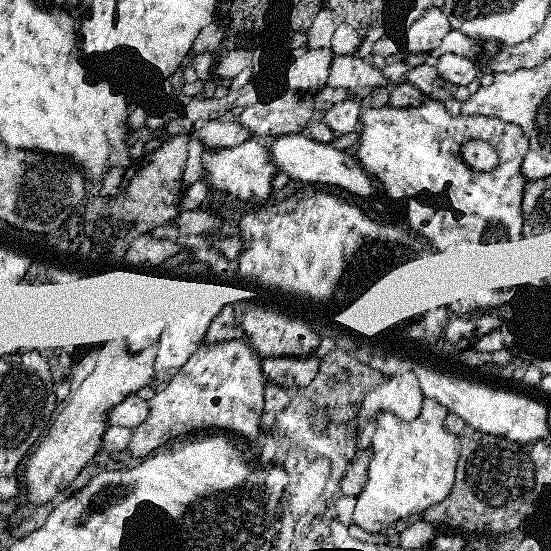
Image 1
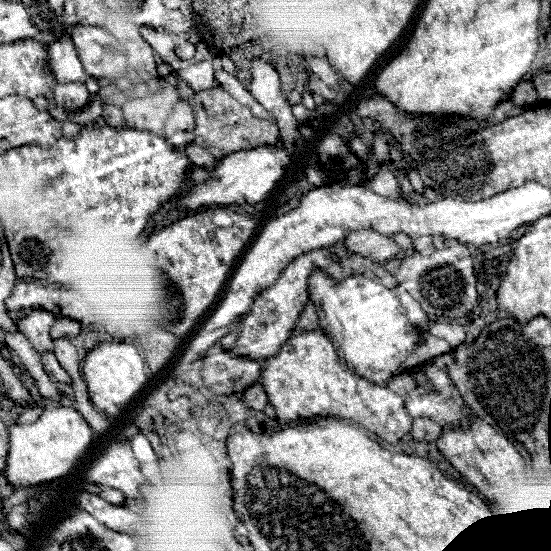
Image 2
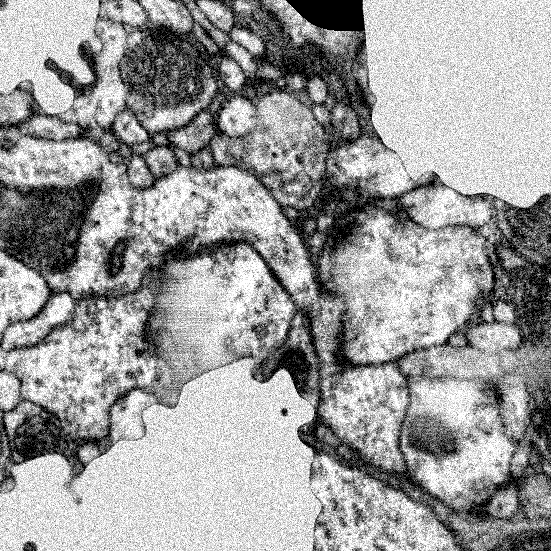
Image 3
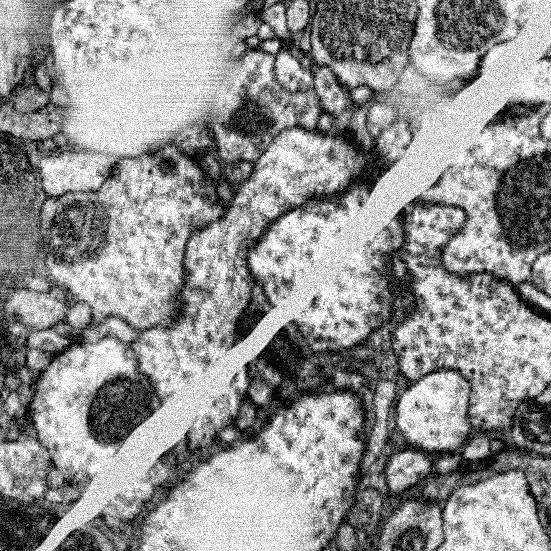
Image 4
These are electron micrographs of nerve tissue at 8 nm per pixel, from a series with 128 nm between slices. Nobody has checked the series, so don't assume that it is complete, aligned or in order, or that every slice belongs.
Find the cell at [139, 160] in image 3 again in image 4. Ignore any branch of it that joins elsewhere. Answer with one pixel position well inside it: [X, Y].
[476, 324]

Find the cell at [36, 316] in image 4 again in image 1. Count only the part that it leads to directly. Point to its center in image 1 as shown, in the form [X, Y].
[144, 253]

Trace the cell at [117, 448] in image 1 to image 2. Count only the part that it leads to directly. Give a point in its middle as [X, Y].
[424, 430]

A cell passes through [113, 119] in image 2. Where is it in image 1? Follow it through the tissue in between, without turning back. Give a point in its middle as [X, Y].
[405, 95]

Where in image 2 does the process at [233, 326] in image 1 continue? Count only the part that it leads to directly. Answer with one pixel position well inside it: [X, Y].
[308, 321]

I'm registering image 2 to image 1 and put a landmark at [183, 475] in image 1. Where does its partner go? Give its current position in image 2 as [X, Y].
[349, 470]

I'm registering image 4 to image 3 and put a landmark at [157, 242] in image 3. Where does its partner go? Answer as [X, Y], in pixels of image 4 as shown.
[411, 222]

